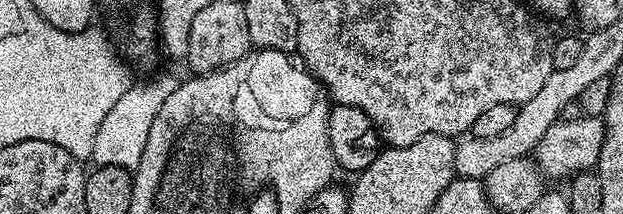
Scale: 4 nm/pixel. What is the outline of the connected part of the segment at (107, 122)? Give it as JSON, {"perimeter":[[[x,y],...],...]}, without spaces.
{"perimeter":[[[160,75],[148,83],[131,84],[124,96],[112,105],[111,112],[104,117],[103,124],[93,139],[91,160],[97,166],[119,167],[122,170],[132,171],[138,167],[156,113],[160,111],[169,94],[175,92],[177,84],[177,78],[170,75]]]}

